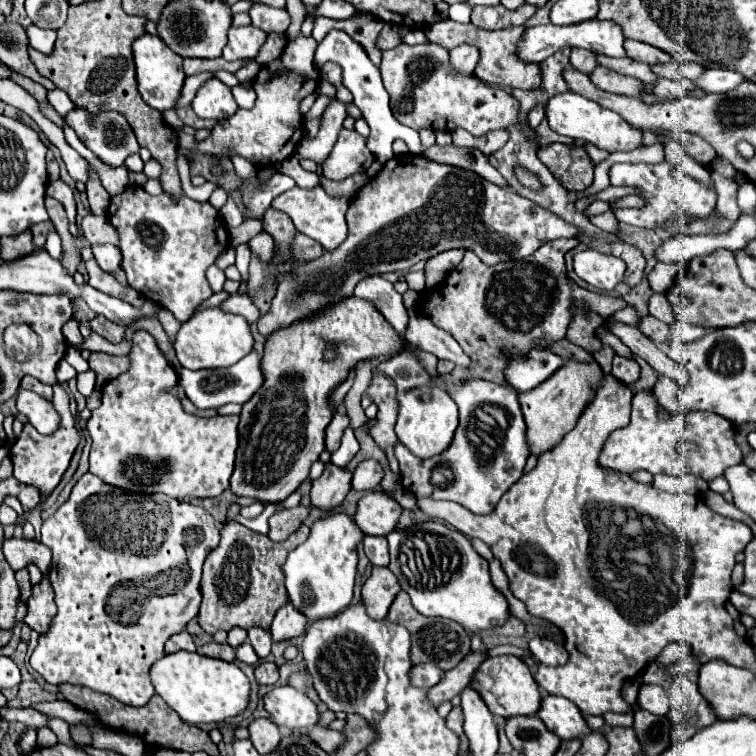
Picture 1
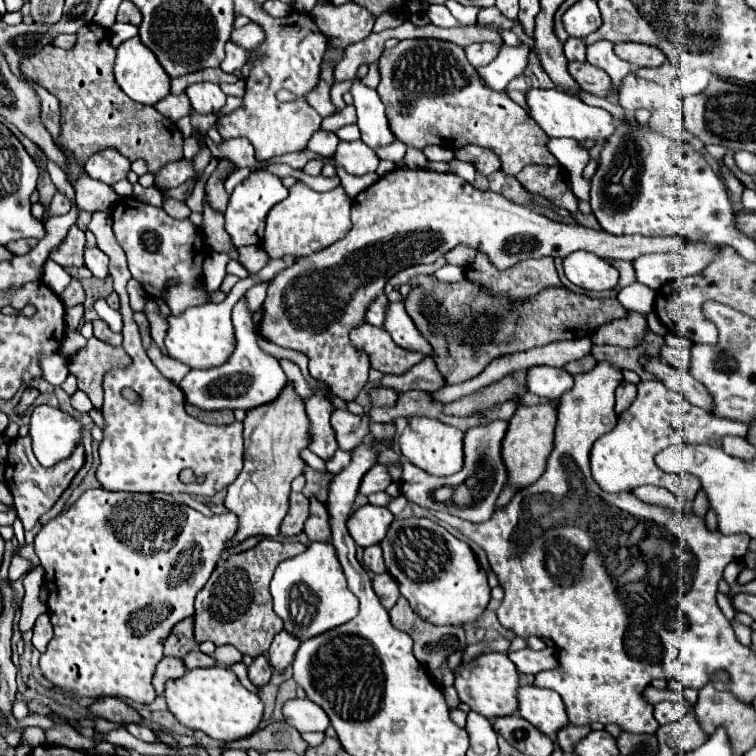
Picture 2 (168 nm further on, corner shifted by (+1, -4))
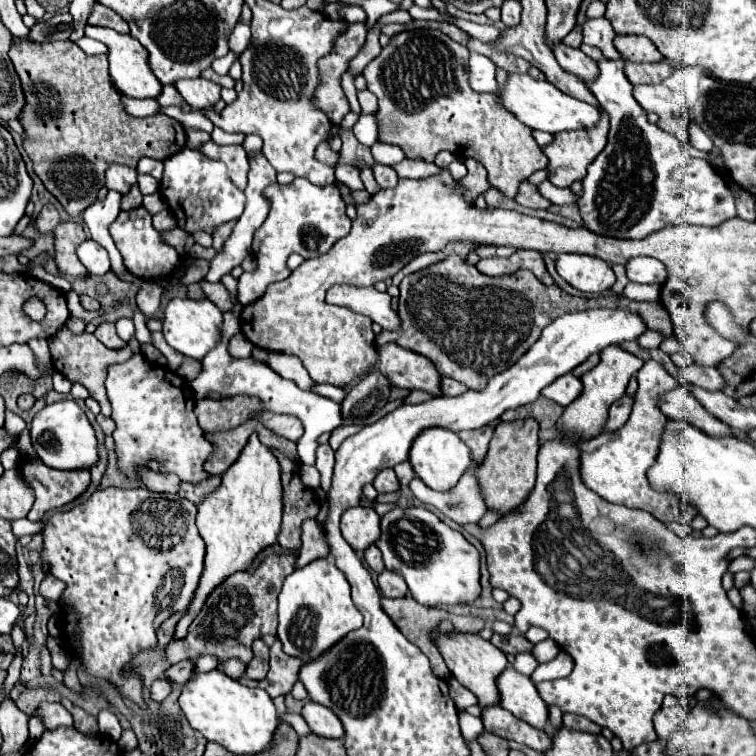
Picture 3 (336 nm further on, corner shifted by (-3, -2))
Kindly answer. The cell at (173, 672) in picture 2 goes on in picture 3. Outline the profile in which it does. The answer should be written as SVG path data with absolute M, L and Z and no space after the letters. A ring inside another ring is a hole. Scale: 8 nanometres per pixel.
M161 677L161 679L157 679L157 681L151 685L151 699L163 701L163 699L171 693L171 689L173 689L173 683L167 681L165 677Z

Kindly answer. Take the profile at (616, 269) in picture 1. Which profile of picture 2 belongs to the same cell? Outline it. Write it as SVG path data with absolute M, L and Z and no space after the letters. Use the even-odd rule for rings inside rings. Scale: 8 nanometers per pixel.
M575 251L563 259L565 277L581 289L605 291L613 289L619 281L617 269L589 251Z

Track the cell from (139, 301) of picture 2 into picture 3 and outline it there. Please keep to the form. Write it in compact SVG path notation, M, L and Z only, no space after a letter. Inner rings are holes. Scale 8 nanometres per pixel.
M133 305L133 323L135 323L135 337L141 341L141 343L151 343L151 337L149 337L149 329L145 325L145 317L141 313L139 307Z

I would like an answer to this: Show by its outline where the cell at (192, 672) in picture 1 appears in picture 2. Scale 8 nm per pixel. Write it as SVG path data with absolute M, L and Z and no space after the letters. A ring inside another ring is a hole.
M219 665L211 669L193 669L181 679L167 681L165 699L169 711L179 723L189 729L199 729L217 741L237 741L253 735L263 719L263 701L255 693L247 691L231 669Z

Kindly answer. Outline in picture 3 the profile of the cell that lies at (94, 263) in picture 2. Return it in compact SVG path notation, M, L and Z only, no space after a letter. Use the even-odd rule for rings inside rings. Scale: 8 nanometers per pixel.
M87 239L77 247L77 257L87 267L89 275L105 275L111 269L107 251L93 239Z

